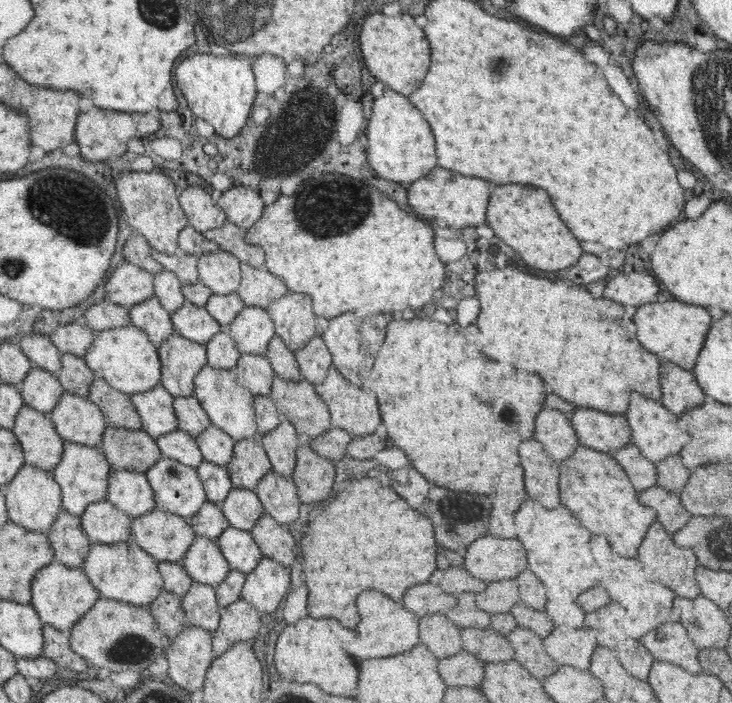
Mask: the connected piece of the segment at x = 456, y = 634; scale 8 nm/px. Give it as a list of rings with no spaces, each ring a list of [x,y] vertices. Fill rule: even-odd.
[[[426,614],[426,620],[432,622],[430,632],[420,630],[420,644],[434,653],[437,658],[442,656],[452,656],[462,650],[462,640],[460,640],[460,630],[454,622],[448,620],[444,624],[436,614]]]

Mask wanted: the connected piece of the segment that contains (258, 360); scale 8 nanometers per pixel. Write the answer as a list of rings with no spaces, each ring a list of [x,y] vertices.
[[[241,353],[234,368],[239,381],[254,396],[269,396],[274,380],[274,369],[265,356]]]

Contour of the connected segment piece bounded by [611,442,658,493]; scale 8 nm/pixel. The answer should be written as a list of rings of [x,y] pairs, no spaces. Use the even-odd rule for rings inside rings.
[[[634,443],[626,444],[611,455],[624,468],[638,493],[657,486],[658,471],[655,463],[646,459]]]

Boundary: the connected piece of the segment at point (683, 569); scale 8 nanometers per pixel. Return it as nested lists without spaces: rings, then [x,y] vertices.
[[[658,521],[648,528],[646,536],[638,547],[636,559],[643,563],[644,576],[650,582],[656,582],[656,584],[662,584],[662,586],[670,588],[676,593],[676,596],[684,596],[684,598],[694,600],[701,595],[695,575],[698,564],[691,556],[691,549],[676,545],[671,535],[664,530],[664,527]]]

